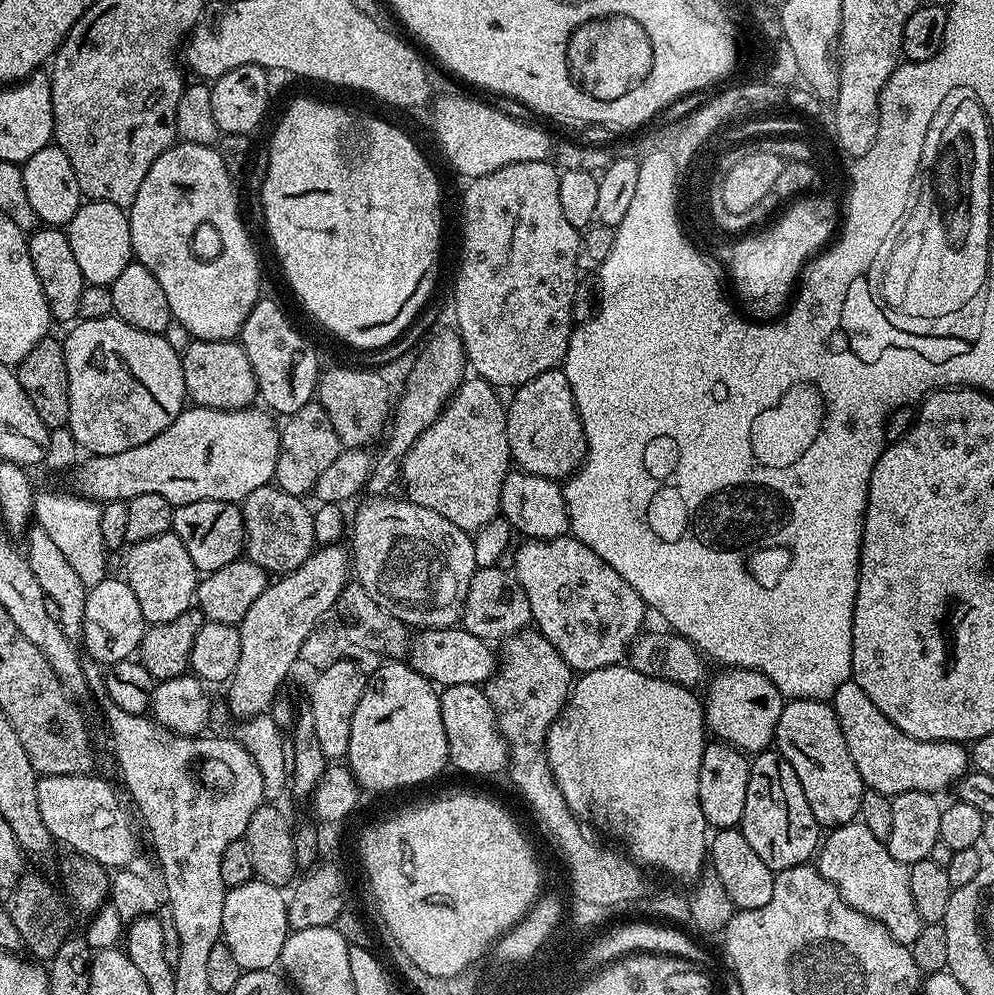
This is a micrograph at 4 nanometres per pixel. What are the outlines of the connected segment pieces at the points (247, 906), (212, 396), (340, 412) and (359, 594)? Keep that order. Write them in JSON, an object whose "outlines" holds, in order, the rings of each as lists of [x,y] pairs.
{"outlines":[[[[253,878],[224,893],[222,906],[222,942],[234,954],[238,966],[246,972],[262,972],[277,967],[282,946],[290,934],[288,901],[277,885]]],[[[198,340],[185,346],[181,355],[182,374],[184,375],[184,391],[193,405],[202,408],[247,408],[257,399],[256,379],[250,366],[250,358],[246,358],[246,350],[236,340]]],[[[367,366],[361,368],[328,368],[320,373],[320,383],[316,386],[318,402],[330,414],[330,422],[334,426],[334,434],[338,434],[341,445],[344,448],[367,449],[380,436],[380,431],[385,431],[390,420],[390,408],[388,412],[388,384],[380,377],[379,371]]],[[[349,582],[345,584],[342,594],[336,600],[331,615],[308,635],[306,642],[302,642],[300,660],[308,663],[312,670],[325,668],[339,660],[353,660],[355,664],[360,665],[361,669],[372,670],[377,667],[378,662],[388,662],[393,658],[403,657],[408,651],[409,643],[410,632],[406,625],[398,618],[394,618],[394,614],[382,610],[382,606],[378,606],[378,602],[374,602],[374,598],[366,594],[362,585],[358,582]]]]}

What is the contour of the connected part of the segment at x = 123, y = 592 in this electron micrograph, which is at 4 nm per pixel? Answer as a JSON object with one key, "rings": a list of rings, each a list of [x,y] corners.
{"rings":[[[107,578],[89,587],[86,598],[82,644],[88,647],[87,655],[104,666],[129,659],[139,649],[146,631],[134,590],[130,590],[127,579],[119,579]]]}

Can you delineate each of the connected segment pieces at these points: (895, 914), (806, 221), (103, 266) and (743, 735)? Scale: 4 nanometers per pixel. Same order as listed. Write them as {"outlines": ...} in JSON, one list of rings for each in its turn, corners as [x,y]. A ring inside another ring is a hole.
{"outlines":[[[[853,822],[844,824],[841,828],[831,829],[823,837],[818,849],[818,867],[822,878],[826,878],[842,894],[842,898],[851,908],[866,914],[871,920],[884,925],[884,929],[895,938],[899,944],[912,945],[918,938],[922,921],[914,906],[914,897],[910,894],[909,865],[898,862],[890,854],[887,843],[879,840],[867,829],[864,823]]],[[[824,196],[802,199],[804,198],[797,199],[797,204],[790,205],[777,224],[753,231],[748,241],[738,243],[734,248],[738,255],[727,271],[736,283],[736,292],[740,295],[741,302],[753,312],[753,317],[776,318],[785,311],[806,265],[813,259],[812,248],[824,236],[834,232],[838,223],[834,201],[827,200]]],[[[88,200],[81,203],[78,214],[74,214],[74,218],[66,225],[66,231],[70,250],[74,250],[74,259],[78,261],[78,270],[82,270],[84,279],[88,284],[111,286],[114,278],[118,278],[118,274],[122,274],[122,270],[126,270],[126,266],[133,263],[128,212],[119,208],[116,204],[102,202],[101,200]]],[[[728,668],[707,685],[706,724],[717,732],[721,741],[748,754],[765,751],[773,743],[786,700],[768,676],[749,668]]]]}

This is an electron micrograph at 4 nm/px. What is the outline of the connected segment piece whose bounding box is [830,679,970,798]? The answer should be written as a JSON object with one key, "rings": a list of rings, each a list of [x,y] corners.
{"rings":[[[851,679],[838,686],[830,701],[842,726],[850,758],[858,766],[858,774],[864,780],[865,789],[872,789],[893,798],[907,791],[924,791],[940,794],[943,788],[950,789],[970,768],[970,752],[963,743],[955,740],[915,740],[910,738]]]}

